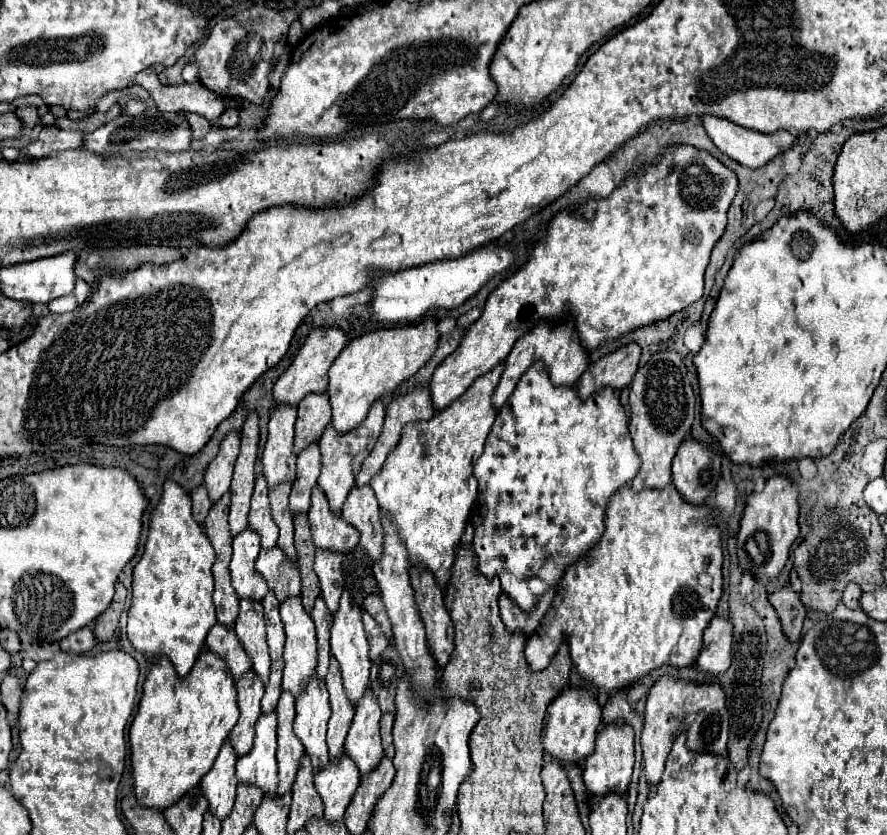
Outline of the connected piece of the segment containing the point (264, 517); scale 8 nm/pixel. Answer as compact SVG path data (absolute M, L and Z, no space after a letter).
M262 474L256 476L256 488L252 496L252 506L248 514L248 524L254 528L260 538L264 548L272 548L278 540L278 526L270 514L270 500L268 500L268 484Z

